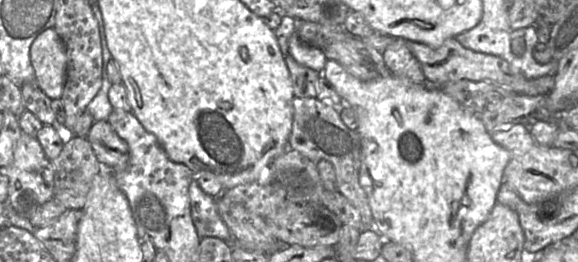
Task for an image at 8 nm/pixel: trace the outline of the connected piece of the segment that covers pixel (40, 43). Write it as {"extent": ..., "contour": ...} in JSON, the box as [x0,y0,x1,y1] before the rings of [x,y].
{"extent":[30,28,67,100],"contour":[[[55,28],[44,30],[30,47],[35,83],[52,100],[61,98],[67,79],[65,45]]]}

